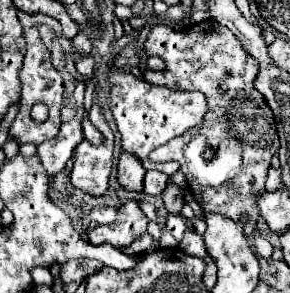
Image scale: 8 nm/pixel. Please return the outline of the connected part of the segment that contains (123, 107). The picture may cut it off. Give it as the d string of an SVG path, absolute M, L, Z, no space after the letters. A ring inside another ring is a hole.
M111 67L109 81L113 85L113 89L109 93L109 103L111 103L113 117L117 121L119 133L121 133L123 151L135 153L141 159L145 169L157 169L167 175L173 175L179 169L177 161L155 163L149 159L149 153L155 147L171 141L173 137L183 135L187 131L187 127L195 127L203 121L203 115L207 111L205 95L203 93L189 93L189 91L173 91L167 87L151 85L151 83L137 79L131 73L117 71L115 67Z

